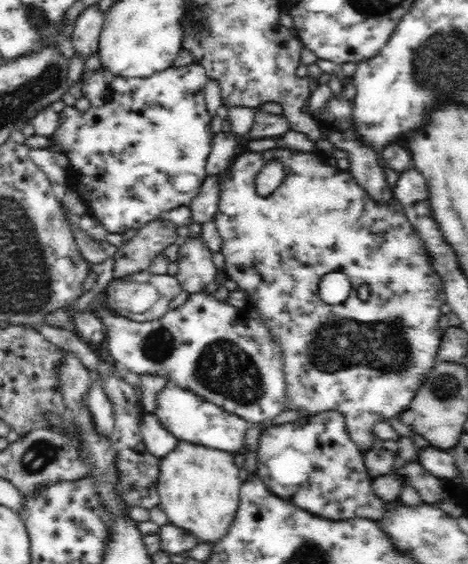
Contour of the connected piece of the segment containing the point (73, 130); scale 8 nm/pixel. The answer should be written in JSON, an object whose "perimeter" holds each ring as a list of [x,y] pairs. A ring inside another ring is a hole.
{"perimeter":[[[194,60],[189,65],[181,65],[181,67],[169,65],[165,69],[147,75],[147,77],[127,77],[121,73],[113,73],[105,65],[101,65],[95,71],[83,72],[80,79],[81,81],[83,79],[87,81],[85,95],[90,101],[90,107],[87,111],[79,111],[75,106],[58,105],[57,125],[55,131],[47,135],[47,141],[49,141],[49,149],[51,151],[61,153],[69,161],[68,174],[73,173],[77,177],[77,179],[73,179],[72,189],[77,189],[79,191],[78,195],[85,199],[85,205],[89,207],[91,216],[99,221],[108,232],[123,235],[128,228],[141,229],[144,225],[161,219],[163,213],[171,212],[171,209],[185,206],[191,207],[195,199],[197,199],[197,195],[201,193],[203,183],[207,177],[206,163],[211,153],[215,135],[211,126],[212,115],[206,108],[203,95],[205,82],[210,79],[206,75],[206,69]]]}

